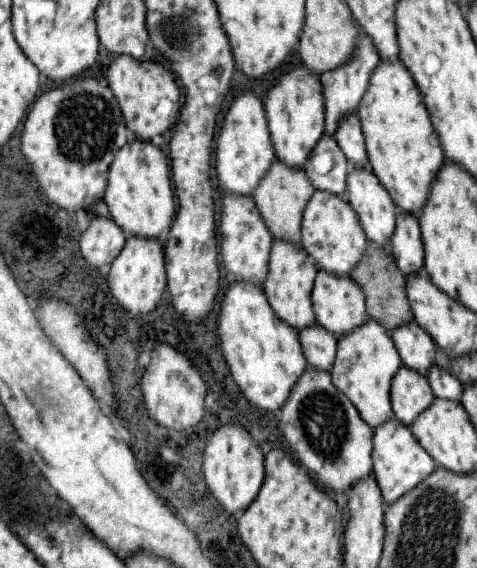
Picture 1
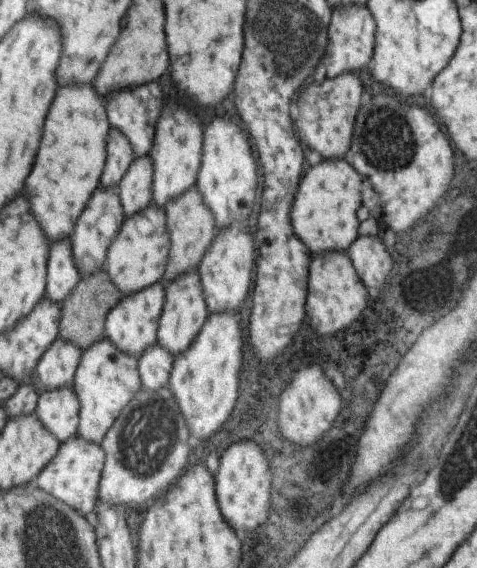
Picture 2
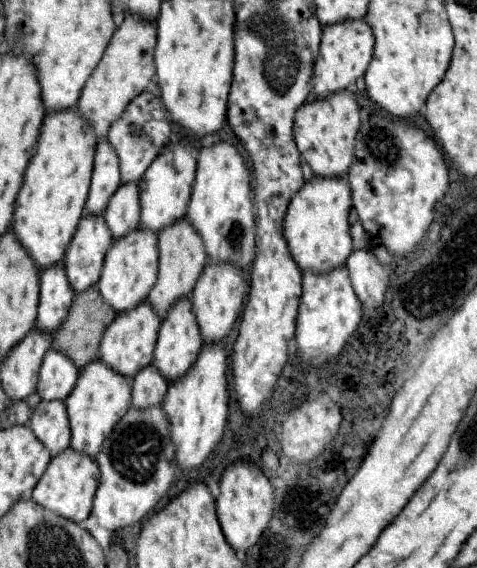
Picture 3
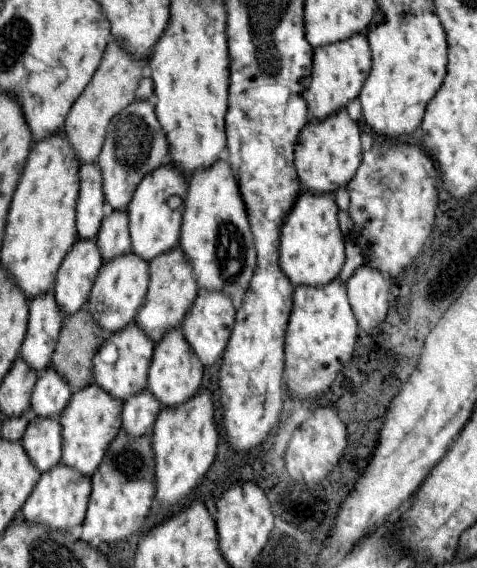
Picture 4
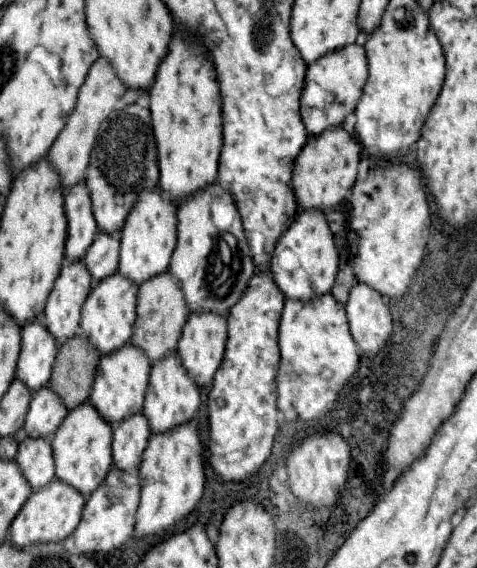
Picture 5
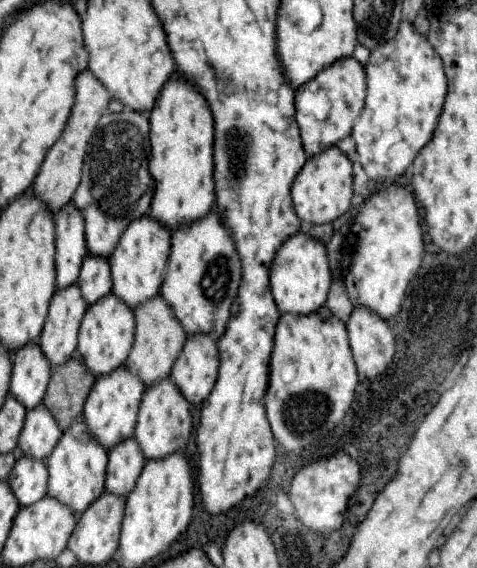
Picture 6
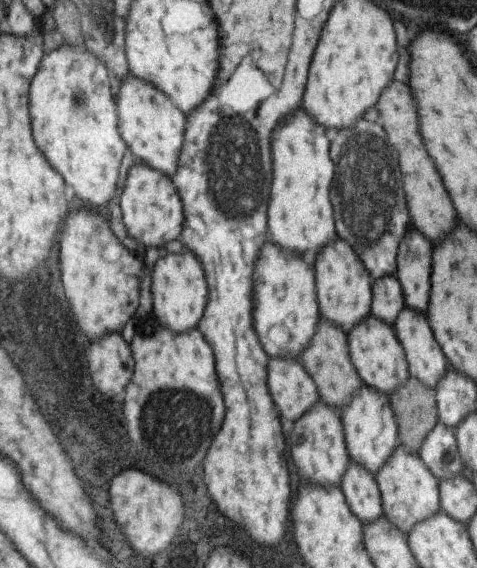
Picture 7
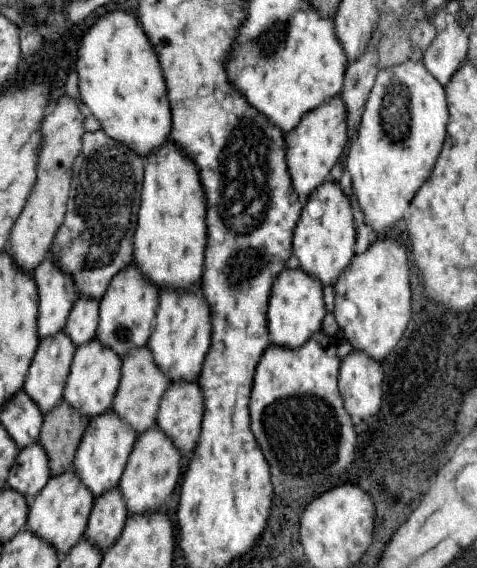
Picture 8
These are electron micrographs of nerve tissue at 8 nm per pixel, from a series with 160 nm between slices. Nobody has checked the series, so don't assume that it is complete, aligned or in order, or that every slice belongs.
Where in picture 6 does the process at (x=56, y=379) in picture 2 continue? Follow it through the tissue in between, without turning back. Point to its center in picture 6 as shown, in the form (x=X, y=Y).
(x=39, y=432)

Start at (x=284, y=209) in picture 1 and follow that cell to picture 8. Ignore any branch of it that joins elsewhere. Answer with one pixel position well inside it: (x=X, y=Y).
(x=142, y=384)

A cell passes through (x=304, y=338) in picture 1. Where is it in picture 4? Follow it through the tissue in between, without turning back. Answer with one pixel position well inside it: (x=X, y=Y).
(x=139, y=411)

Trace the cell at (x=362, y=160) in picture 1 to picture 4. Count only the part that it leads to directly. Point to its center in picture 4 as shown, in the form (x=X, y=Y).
(x=90, y=209)

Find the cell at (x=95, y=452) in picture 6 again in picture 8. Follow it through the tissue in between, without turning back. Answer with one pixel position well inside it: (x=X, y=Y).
(x=60, y=513)

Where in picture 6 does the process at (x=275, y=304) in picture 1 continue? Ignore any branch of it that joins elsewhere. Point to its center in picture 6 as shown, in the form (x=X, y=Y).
(x=163, y=421)

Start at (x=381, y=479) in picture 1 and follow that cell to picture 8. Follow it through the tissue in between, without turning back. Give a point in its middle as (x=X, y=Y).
(x=25, y=561)

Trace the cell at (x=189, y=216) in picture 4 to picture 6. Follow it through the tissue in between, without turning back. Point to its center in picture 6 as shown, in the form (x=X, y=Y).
(x=201, y=281)

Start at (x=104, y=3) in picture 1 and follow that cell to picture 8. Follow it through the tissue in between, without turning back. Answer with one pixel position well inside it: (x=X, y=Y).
(x=314, y=147)

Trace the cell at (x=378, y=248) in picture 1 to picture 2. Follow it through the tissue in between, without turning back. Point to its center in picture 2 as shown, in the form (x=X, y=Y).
(x=82, y=315)

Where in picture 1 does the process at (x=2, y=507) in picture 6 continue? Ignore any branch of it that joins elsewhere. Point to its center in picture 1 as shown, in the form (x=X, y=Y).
(x=445, y=430)

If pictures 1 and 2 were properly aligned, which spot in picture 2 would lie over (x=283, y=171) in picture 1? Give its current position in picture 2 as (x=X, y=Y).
(x=193, y=171)

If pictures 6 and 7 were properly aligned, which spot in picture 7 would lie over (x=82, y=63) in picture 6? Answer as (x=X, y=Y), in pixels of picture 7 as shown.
(x=394, y=63)

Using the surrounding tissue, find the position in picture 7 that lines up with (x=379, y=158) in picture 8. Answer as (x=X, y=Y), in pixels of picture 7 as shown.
(x=97, y=158)

